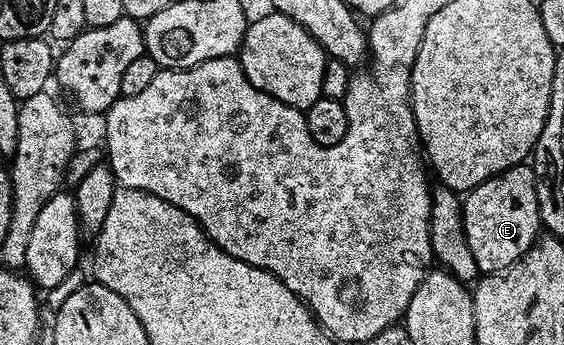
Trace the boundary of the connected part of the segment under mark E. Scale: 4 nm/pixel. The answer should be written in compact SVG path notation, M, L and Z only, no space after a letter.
M522 163L511 167L468 190L463 197L463 212L467 247L471 247L471 255L475 255L475 263L482 274L497 273L511 263L515 263L533 246L533 242L537 240L543 229L539 215L539 199L535 195L535 175L532 164Z

